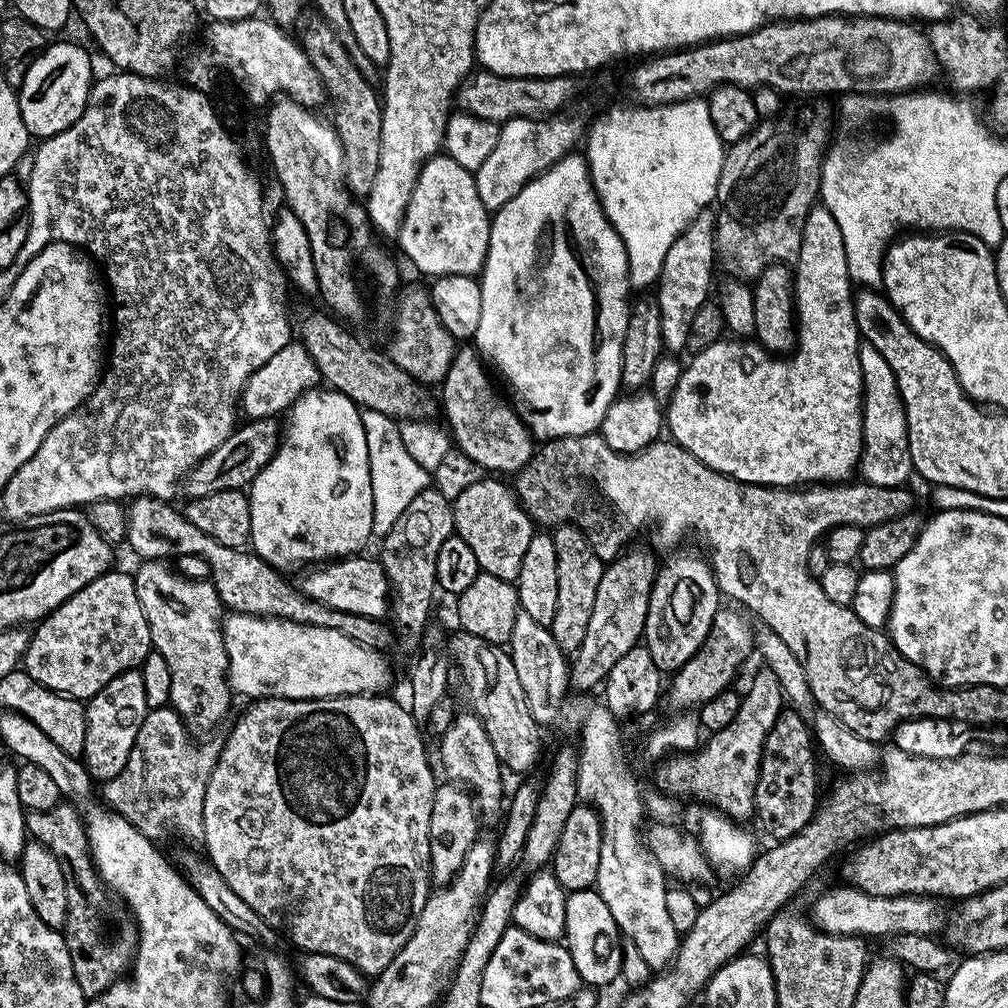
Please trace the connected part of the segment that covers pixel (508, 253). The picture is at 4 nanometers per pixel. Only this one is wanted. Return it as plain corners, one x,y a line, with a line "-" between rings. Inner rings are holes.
576,155
563,156
558,163
547,168
542,174
538,174
526,186
522,186
522,190
518,190
518,194
514,194
514,198
510,198
506,206
502,206
494,213
490,226
490,246
486,254
484,270
478,277
482,290
482,319
478,322
474,347
480,353
480,358
485,365
494,372
496,368
495,375
497,377
500,375
508,383
508,388
512,391
512,396
510,395
512,407
520,415
520,421
540,442
557,440
563,436
587,436
595,433
600,427
606,410
612,405
612,401
617,399
622,388
620,382
622,338
626,334
630,307
628,255
622,238
618,238
618,230
614,230
614,226
602,210
600,199
588,173
587,159
583,155

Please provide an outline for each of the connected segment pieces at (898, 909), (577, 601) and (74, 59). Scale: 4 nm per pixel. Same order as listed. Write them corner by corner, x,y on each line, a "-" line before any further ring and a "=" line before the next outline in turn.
843,886
836,888
833,892
824,892
812,904
810,919
813,924
822,932
827,932
829,936
858,936
869,938
868,936
885,936
890,938
894,935
902,934
922,934
932,936
935,928
940,924
940,908
935,899
931,896
875,896
866,894
860,888
=
573,524
555,525
551,537
554,554
558,554
558,606
551,627
552,637
565,654
575,654
583,644
606,564
598,558
598,554
594,554
587,534
=
49,43
32,63
30,70
26,70
26,78
18,90
22,122
26,122
26,130
33,137
47,138
57,136
78,122
93,83
92,60
78,45

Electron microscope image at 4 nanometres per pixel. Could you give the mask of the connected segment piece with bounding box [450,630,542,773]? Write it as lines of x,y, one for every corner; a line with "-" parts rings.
456,630
453,636
451,633
450,644
451,640
451,659
455,667
456,664
460,667
460,676
464,679
465,690
468,691
468,700
472,703
469,704
471,711
480,717
486,734
490,734
490,746
494,746
494,754
498,754
501,765
509,773
530,771
540,760
542,725
536,721
534,714
530,714
526,690
522,690
518,670
514,670
511,651
463,630

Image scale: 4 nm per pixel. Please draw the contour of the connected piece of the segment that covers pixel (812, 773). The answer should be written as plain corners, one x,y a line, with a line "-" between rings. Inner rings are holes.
791,710
781,711
780,717
774,722
774,726
764,743
764,753
760,759
760,773
756,779
756,811
754,816
755,819
760,819
761,826
773,836
771,838
773,841
789,840
791,836
798,834
812,821
812,815
815,814
818,807
818,795
816,796
816,760
818,761
818,756
814,751
814,737
810,731
809,721
803,720
797,712

